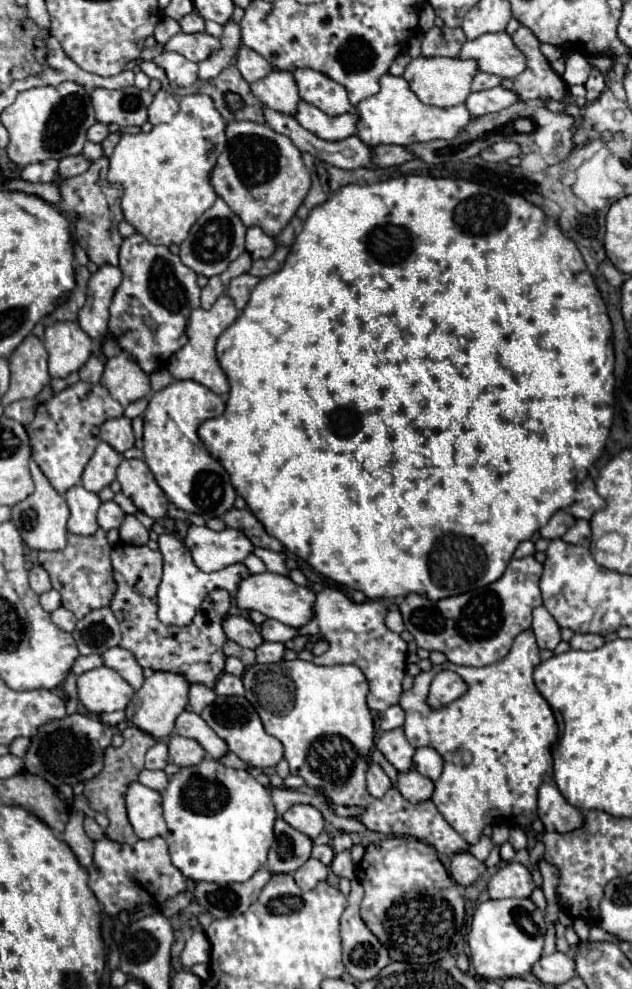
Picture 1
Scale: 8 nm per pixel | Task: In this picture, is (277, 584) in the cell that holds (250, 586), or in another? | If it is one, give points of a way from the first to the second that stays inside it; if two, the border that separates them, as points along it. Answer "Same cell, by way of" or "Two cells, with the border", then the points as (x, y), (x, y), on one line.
Same cell, by way of (259, 593)

